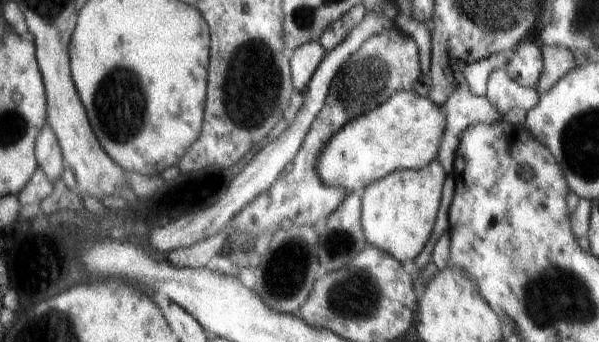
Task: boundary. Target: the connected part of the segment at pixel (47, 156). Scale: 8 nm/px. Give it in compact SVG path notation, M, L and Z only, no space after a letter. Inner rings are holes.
M48 123L45 124L45 127L37 136L35 155L38 166L41 166L41 169L47 174L52 183L62 176L65 166L62 149L55 132Z

